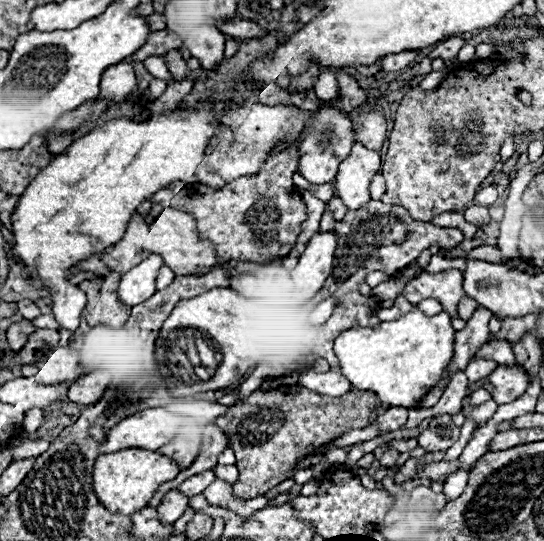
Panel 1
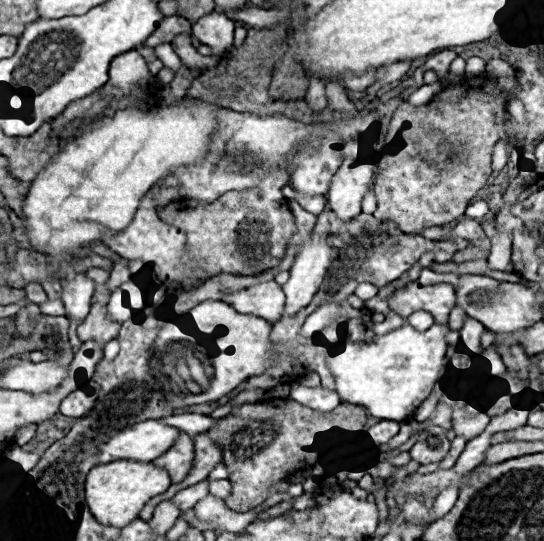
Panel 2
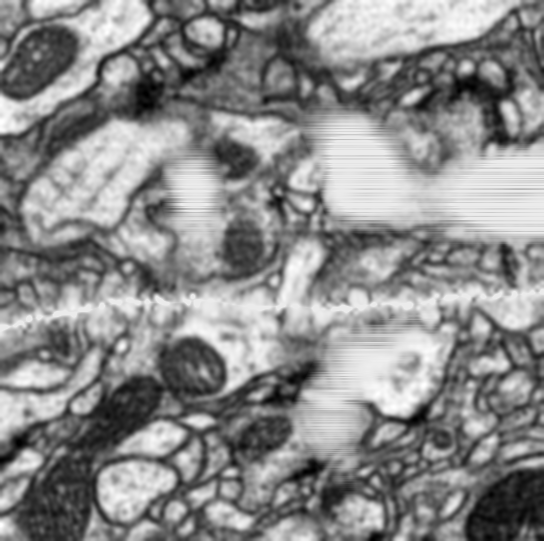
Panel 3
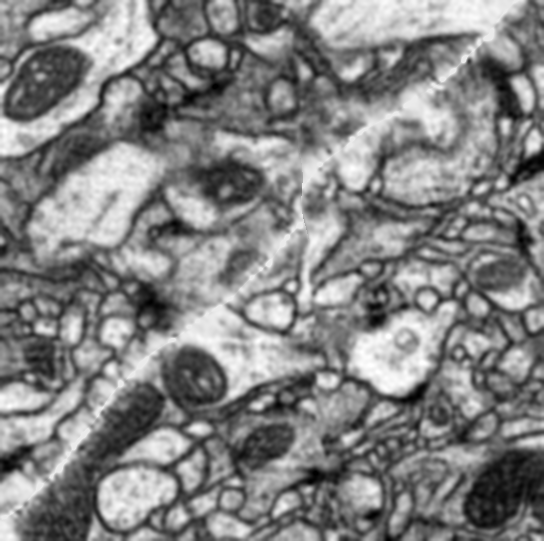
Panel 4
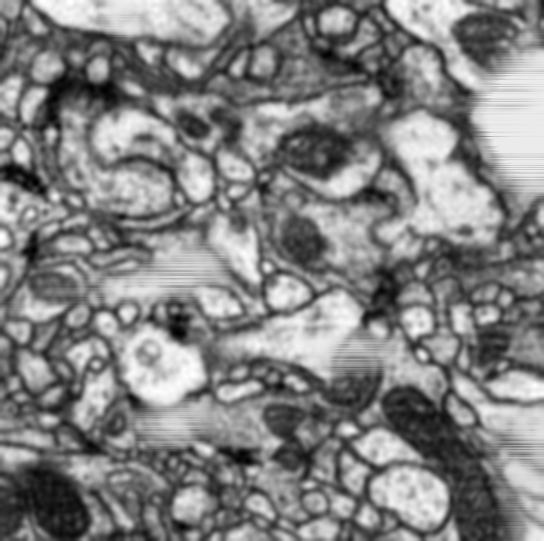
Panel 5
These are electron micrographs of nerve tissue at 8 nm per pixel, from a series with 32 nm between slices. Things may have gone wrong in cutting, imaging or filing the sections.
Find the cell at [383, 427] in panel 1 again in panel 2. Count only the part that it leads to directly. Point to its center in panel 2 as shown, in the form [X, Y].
[380, 434]

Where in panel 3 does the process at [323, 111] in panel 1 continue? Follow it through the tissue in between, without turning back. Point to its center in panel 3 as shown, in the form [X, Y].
[308, 174]

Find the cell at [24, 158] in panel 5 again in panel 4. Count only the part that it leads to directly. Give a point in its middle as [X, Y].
[533, 144]

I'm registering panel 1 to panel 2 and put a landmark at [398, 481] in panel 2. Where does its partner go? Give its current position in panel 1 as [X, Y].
[407, 468]

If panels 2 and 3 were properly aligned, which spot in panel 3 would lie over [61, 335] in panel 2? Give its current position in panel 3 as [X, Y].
[69, 331]

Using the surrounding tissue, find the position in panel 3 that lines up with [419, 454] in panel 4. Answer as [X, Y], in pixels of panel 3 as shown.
[423, 475]

